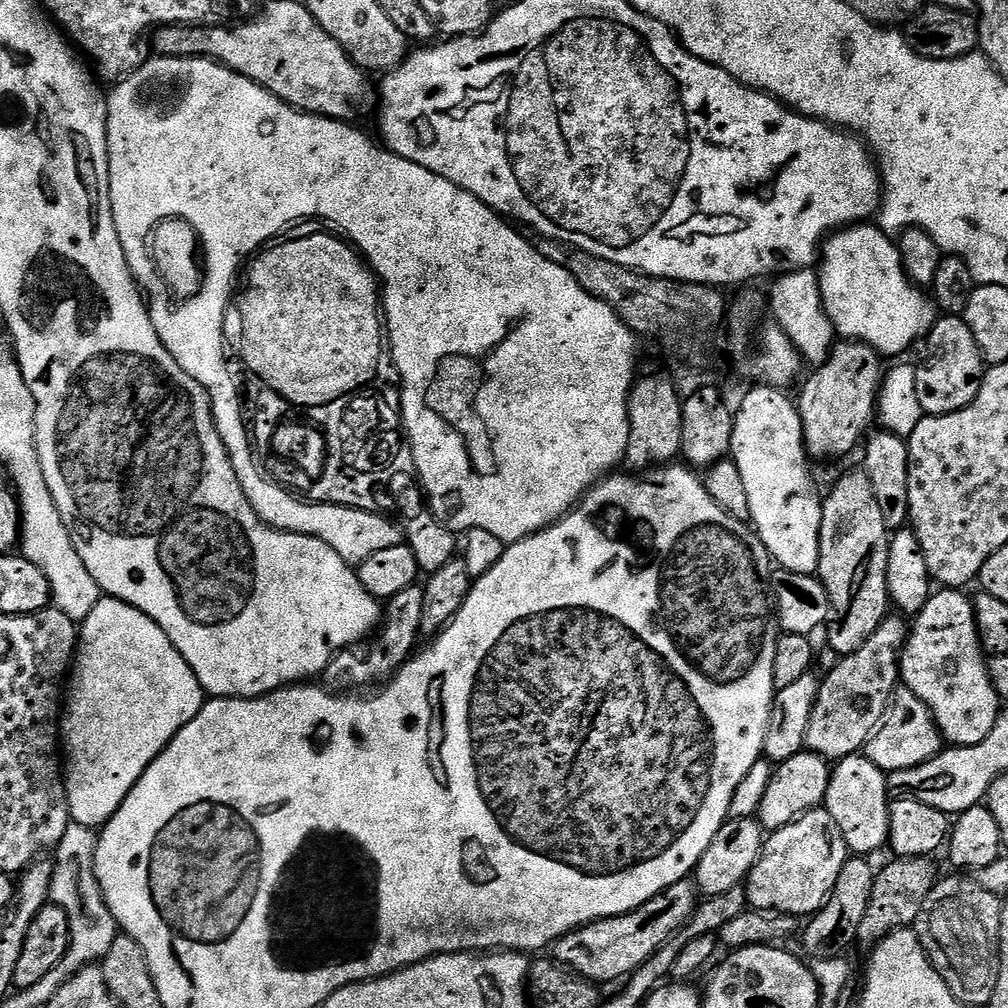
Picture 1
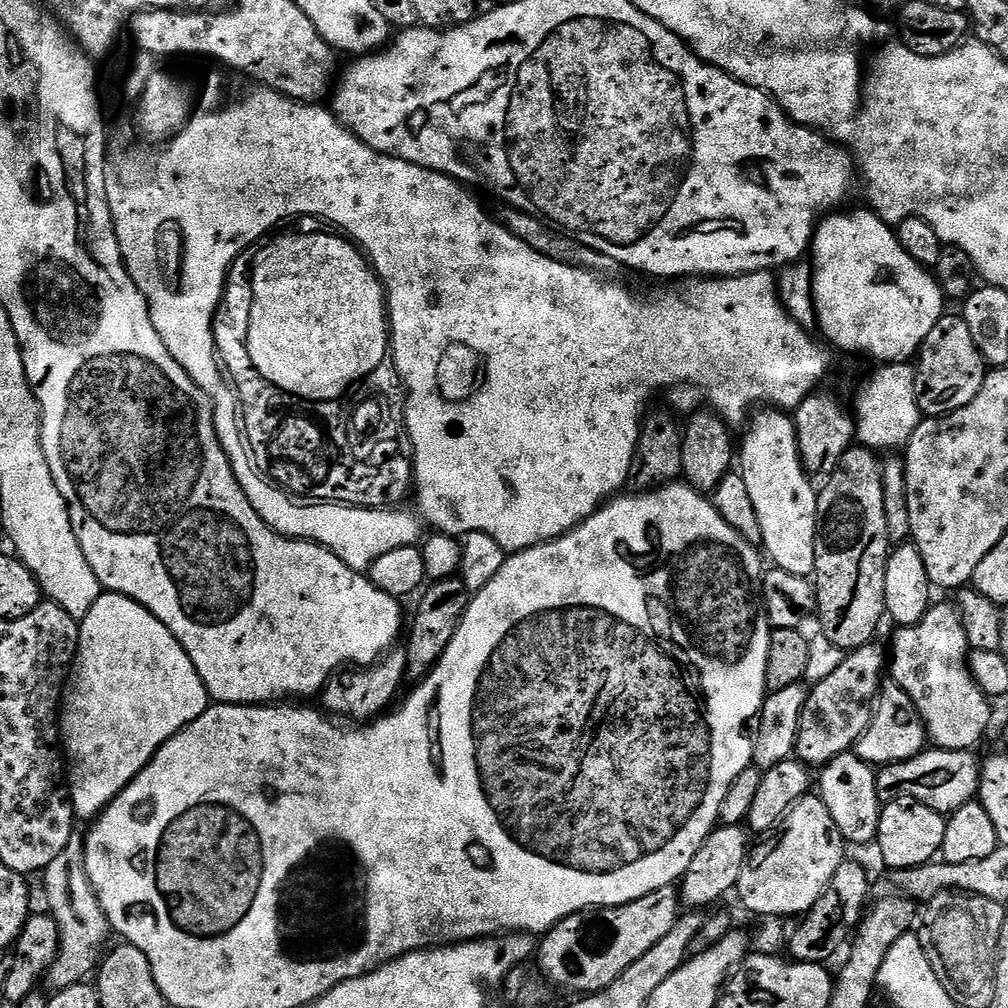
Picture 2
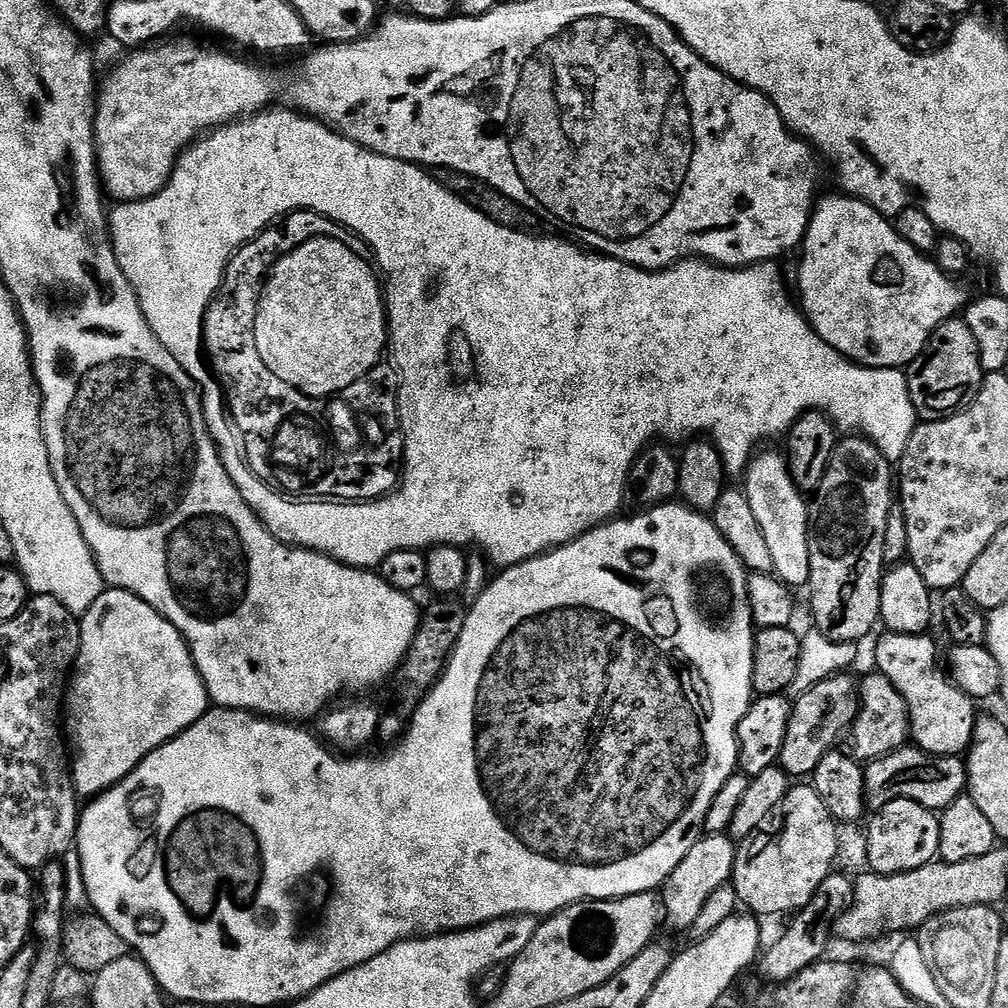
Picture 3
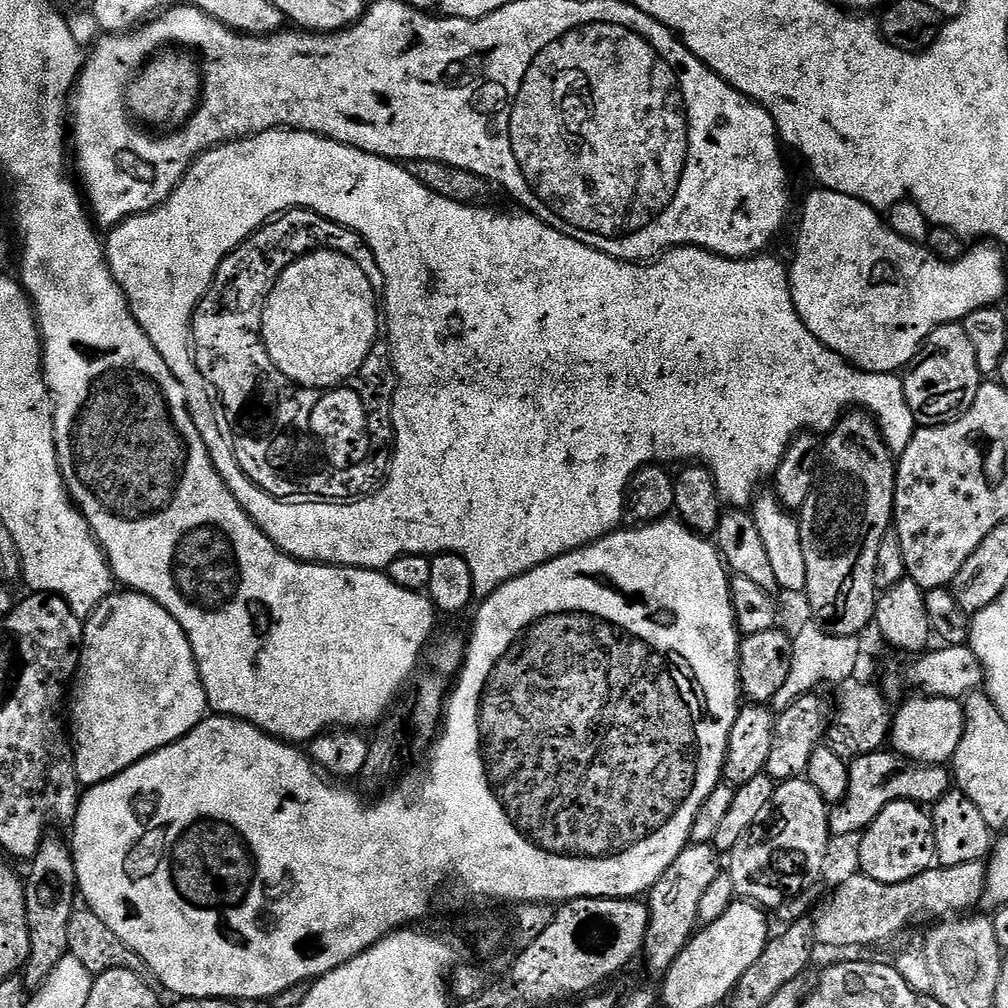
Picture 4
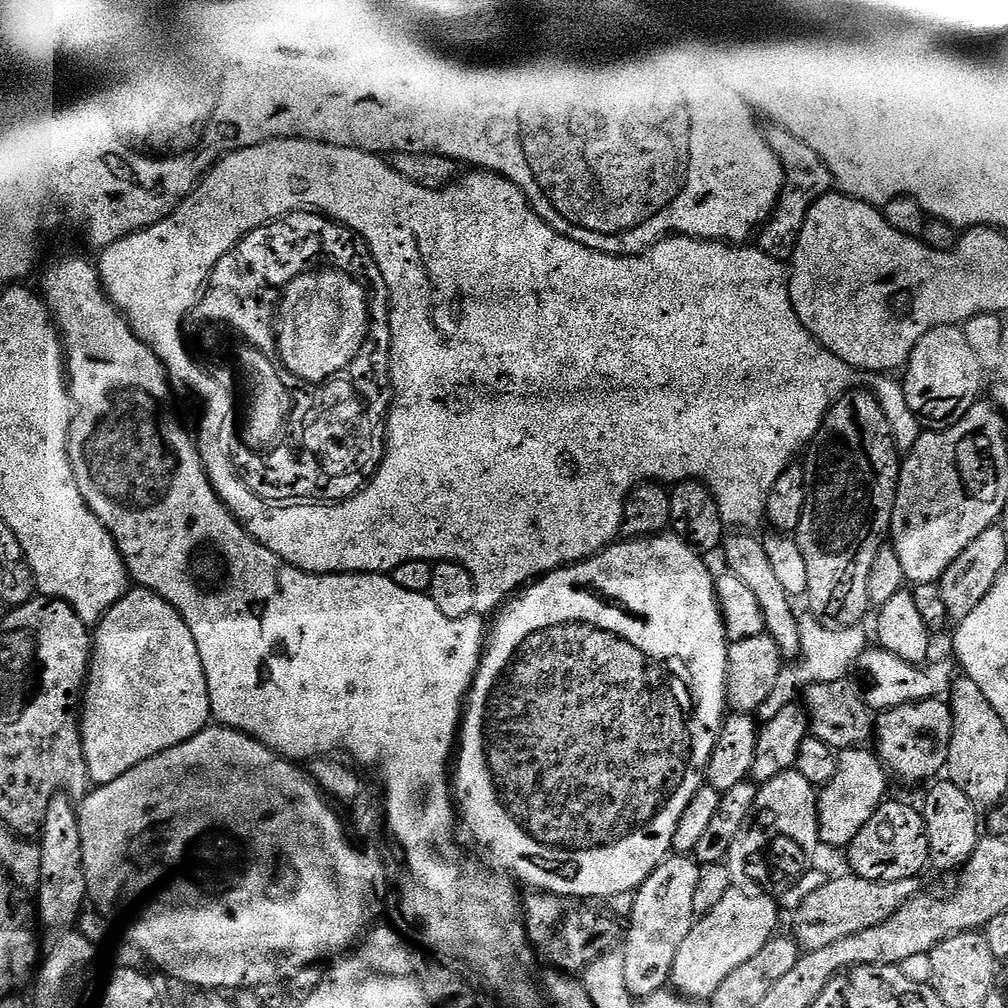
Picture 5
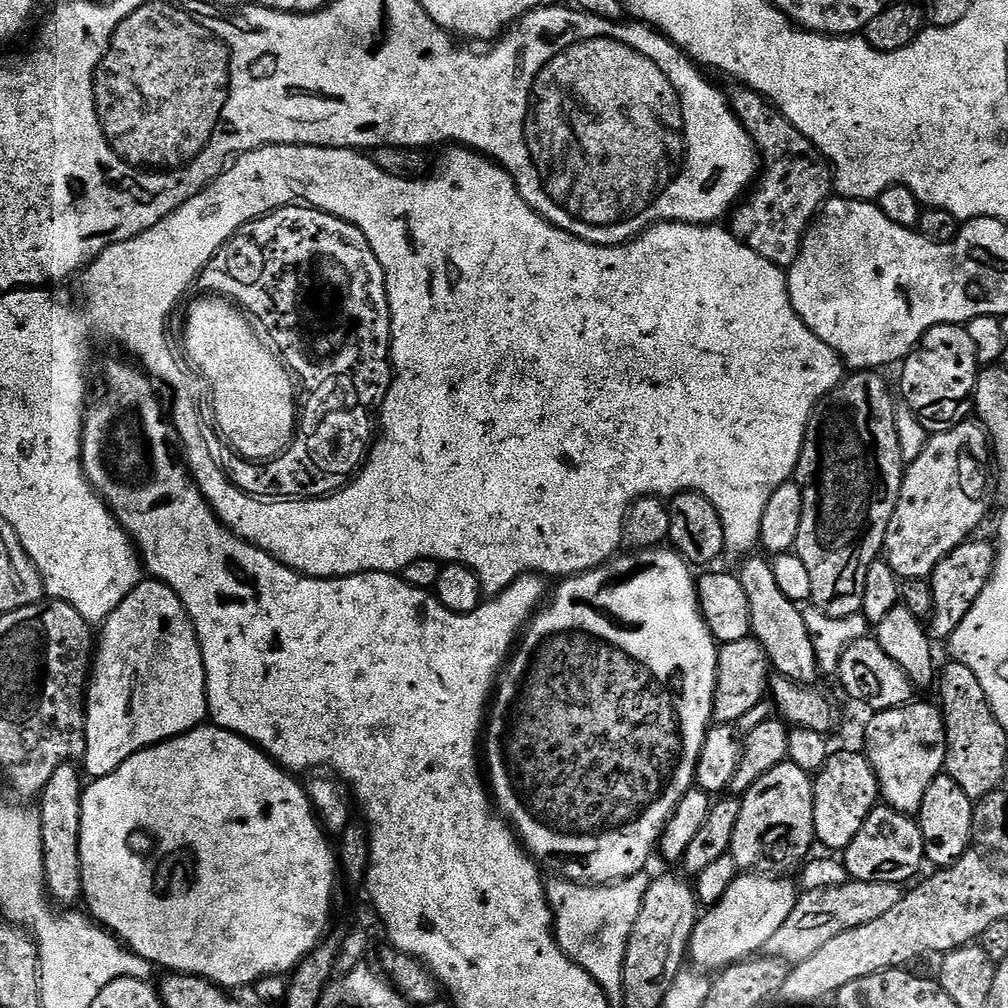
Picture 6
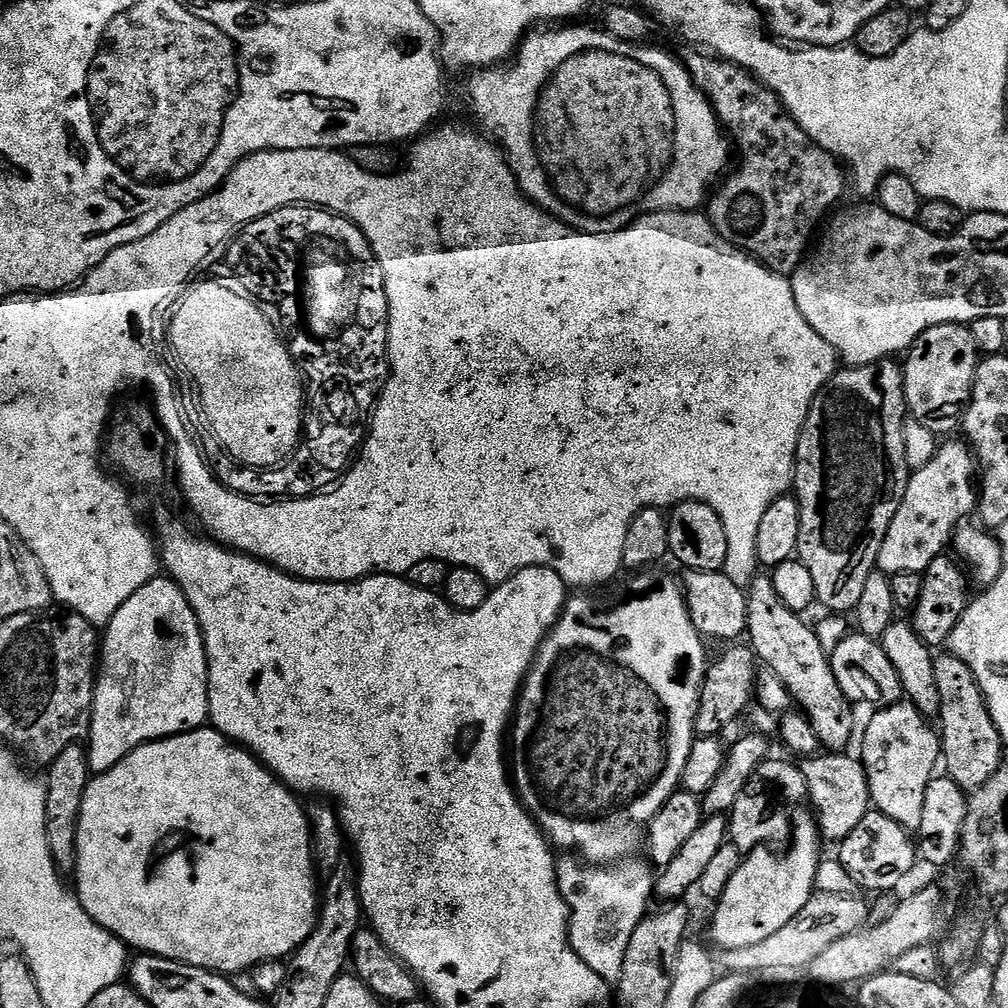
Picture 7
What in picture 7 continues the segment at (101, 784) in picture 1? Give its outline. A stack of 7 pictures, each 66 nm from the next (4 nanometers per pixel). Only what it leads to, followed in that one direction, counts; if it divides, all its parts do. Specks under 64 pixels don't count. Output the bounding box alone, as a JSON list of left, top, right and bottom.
[86,578,208,774]

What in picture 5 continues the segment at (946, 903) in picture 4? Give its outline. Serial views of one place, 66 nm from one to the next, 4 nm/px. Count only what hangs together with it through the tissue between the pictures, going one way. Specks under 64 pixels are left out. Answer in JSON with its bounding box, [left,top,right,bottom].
[795,874,921,952]

